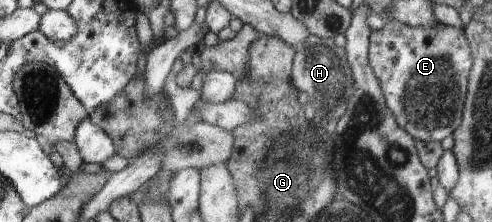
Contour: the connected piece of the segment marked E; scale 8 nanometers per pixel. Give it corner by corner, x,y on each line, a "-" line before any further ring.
387,21
381,30
372,31
368,57
371,59
372,69
380,79
388,106
396,115
396,121
414,139
421,142
441,142
461,124
468,78
473,64
463,28
436,22
433,28
426,29
408,27
399,21

